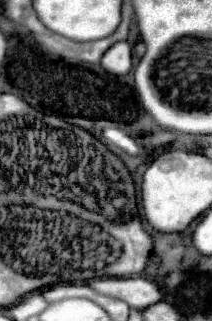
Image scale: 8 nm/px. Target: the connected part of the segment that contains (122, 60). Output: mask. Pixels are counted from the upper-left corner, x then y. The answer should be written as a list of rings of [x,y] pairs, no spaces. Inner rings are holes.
[[[126,41],[114,43],[100,59],[100,65],[110,75],[126,75],[132,69],[132,47]]]

